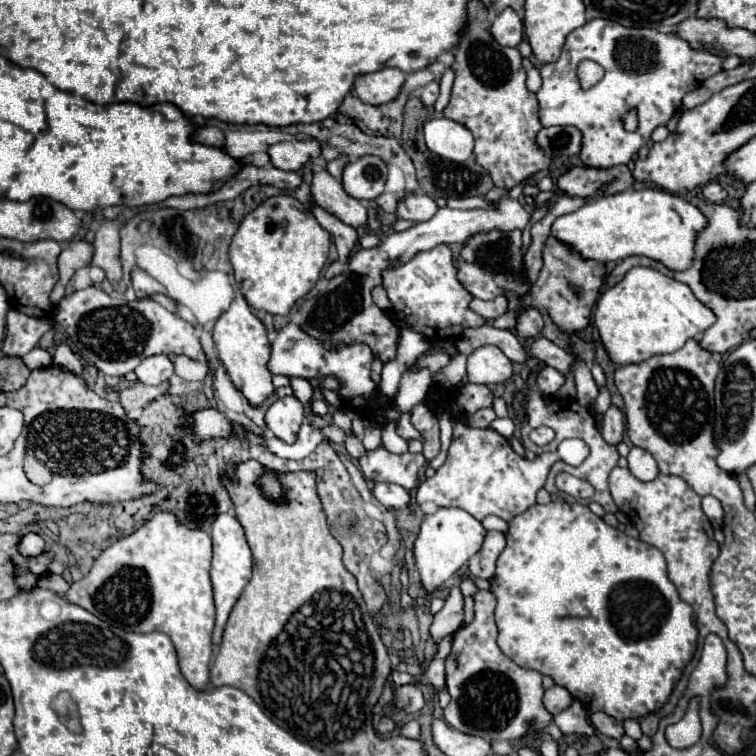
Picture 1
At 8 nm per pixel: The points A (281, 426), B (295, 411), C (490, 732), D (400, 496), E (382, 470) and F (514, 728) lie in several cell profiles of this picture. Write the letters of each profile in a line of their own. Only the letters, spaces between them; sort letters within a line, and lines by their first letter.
A B
C F
D
E

